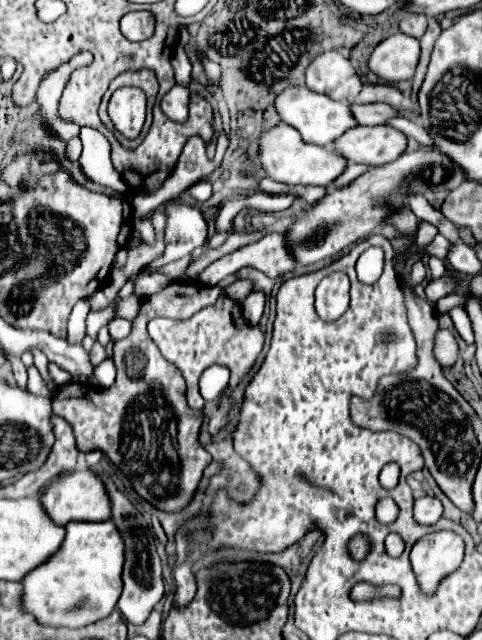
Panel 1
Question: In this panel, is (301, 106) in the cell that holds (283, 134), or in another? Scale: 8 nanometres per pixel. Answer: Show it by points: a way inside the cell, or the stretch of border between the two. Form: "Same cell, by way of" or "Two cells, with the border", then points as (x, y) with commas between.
Two cells, with the border (282, 122), (292, 125), (299, 131), (301, 137), (310, 144), (326, 148), (334, 147)

